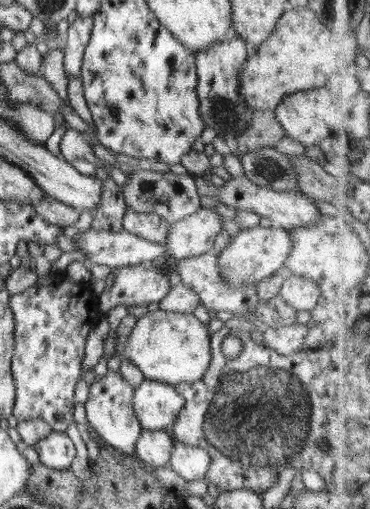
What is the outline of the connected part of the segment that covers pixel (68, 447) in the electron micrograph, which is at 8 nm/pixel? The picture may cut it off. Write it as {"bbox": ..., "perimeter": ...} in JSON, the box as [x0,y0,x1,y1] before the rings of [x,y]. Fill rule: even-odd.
{"bbox":[34,431,76,470],"perimeter":[[[52,431],[38,444],[34,444],[39,460],[48,468],[56,470],[70,469],[76,456],[76,447],[65,431]]]}

